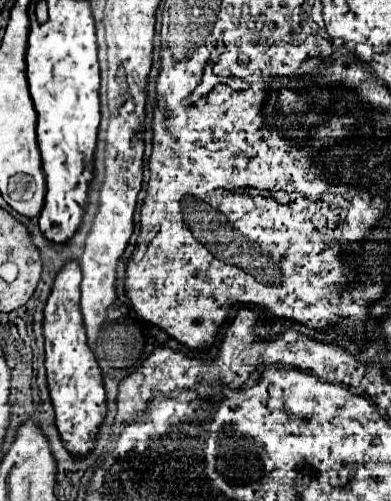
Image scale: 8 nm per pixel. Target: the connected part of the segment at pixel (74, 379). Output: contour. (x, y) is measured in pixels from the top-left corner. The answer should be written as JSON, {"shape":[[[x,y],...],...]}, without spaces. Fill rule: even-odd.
{"shape":[[[78,260],[64,262],[62,270],[56,274],[50,298],[44,308],[44,338],[46,338],[46,376],[48,390],[56,410],[58,432],[74,452],[74,456],[86,456],[94,446],[98,426],[106,416],[106,396],[102,386],[102,372],[98,368],[96,356],[92,354],[86,338],[86,328],[80,312],[80,280],[82,270]]]}

